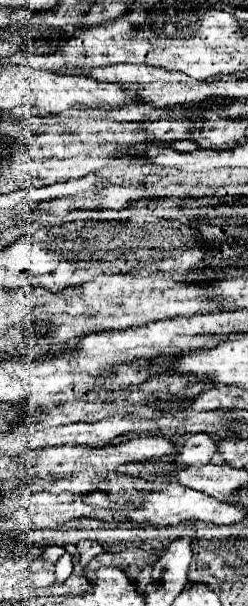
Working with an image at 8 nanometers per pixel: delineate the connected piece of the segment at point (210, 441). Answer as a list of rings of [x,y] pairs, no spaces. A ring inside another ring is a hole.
[[[194,433],[182,445],[182,451],[172,459],[176,465],[206,465],[218,453],[218,441],[208,433]]]

